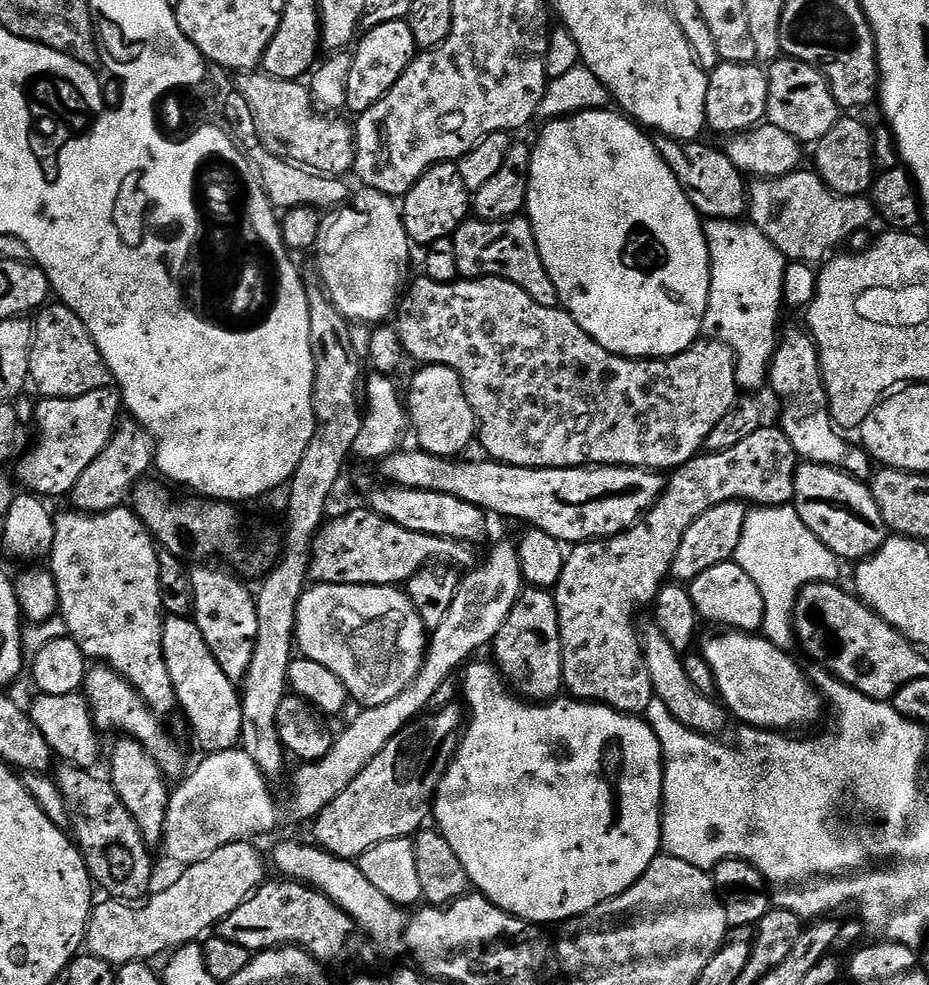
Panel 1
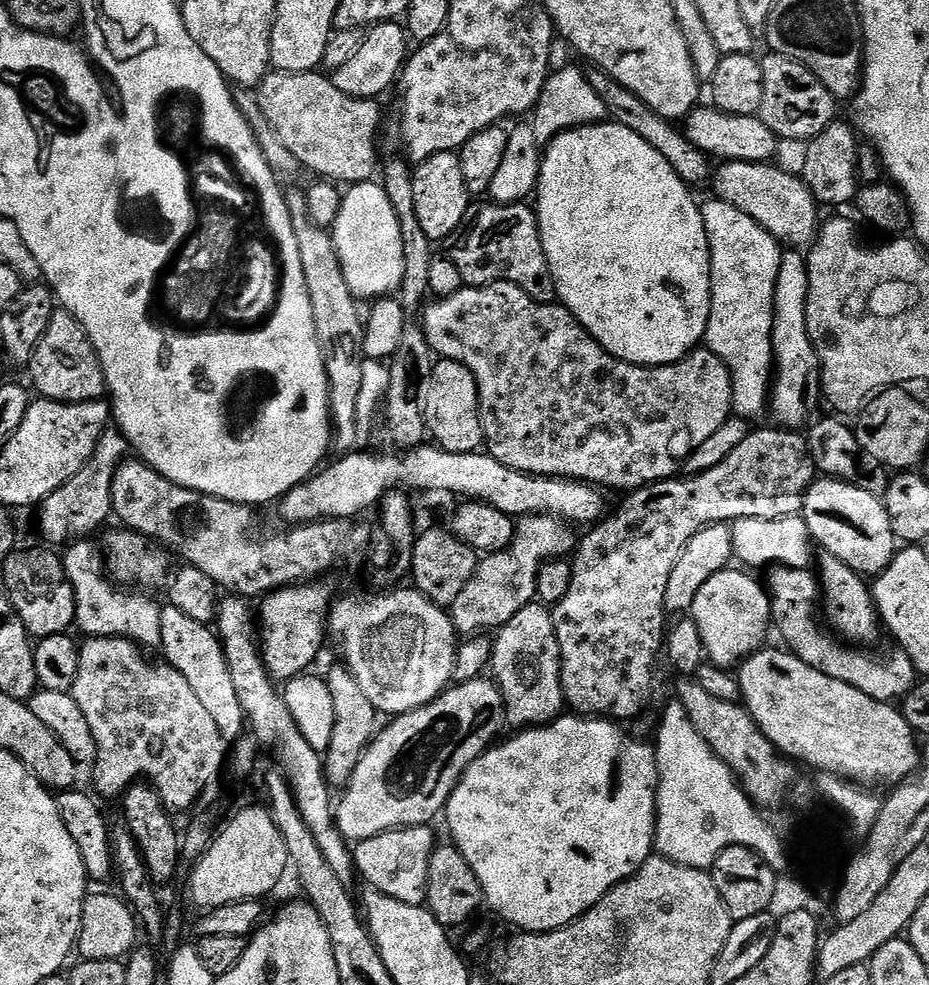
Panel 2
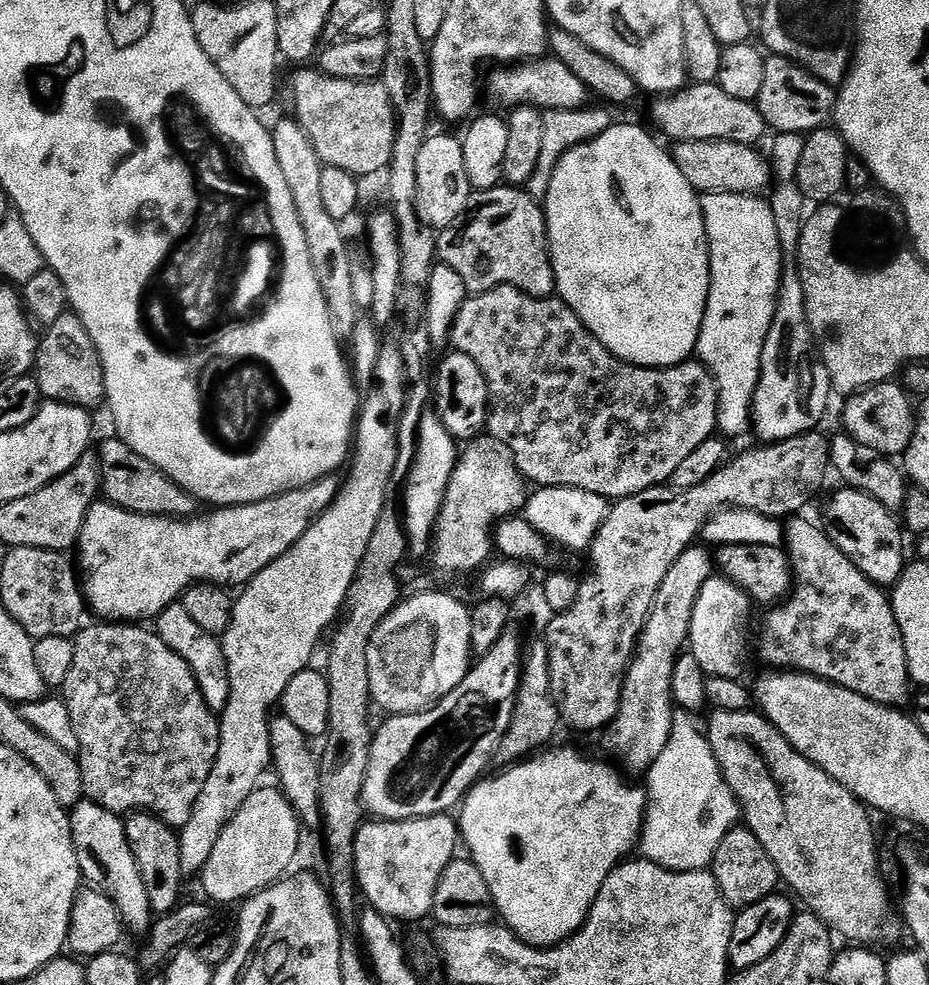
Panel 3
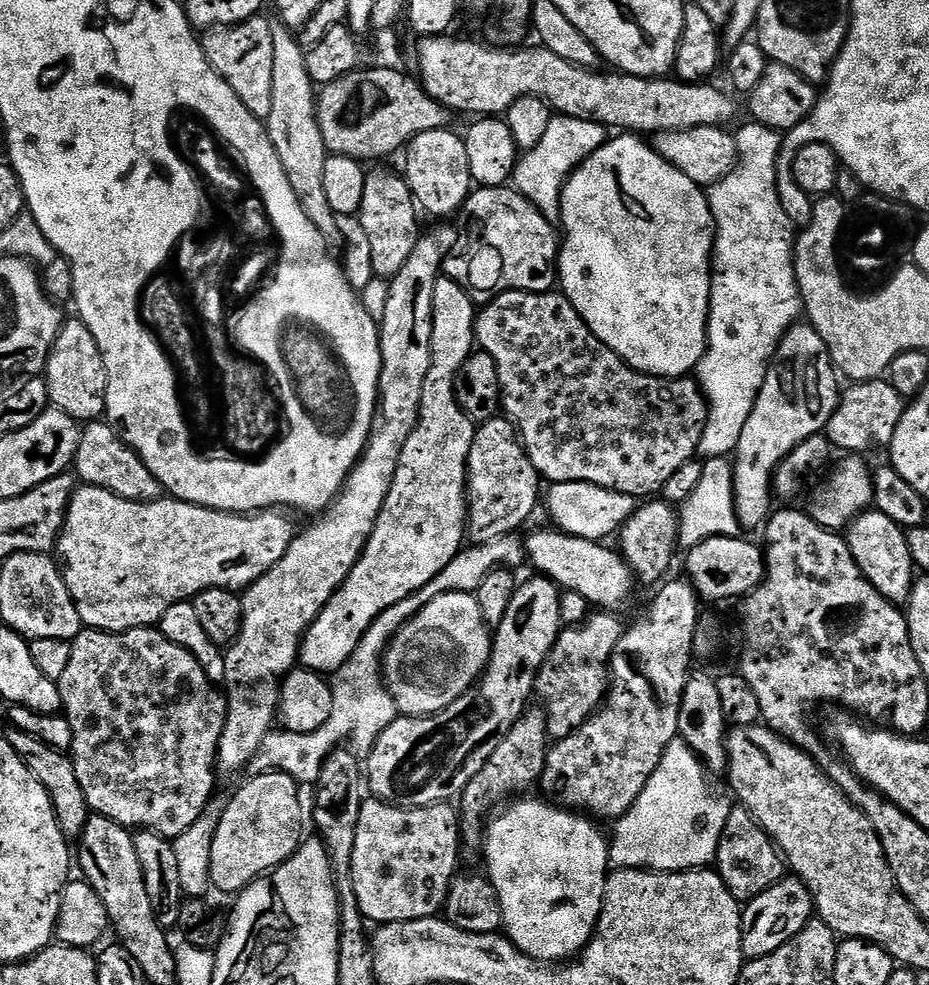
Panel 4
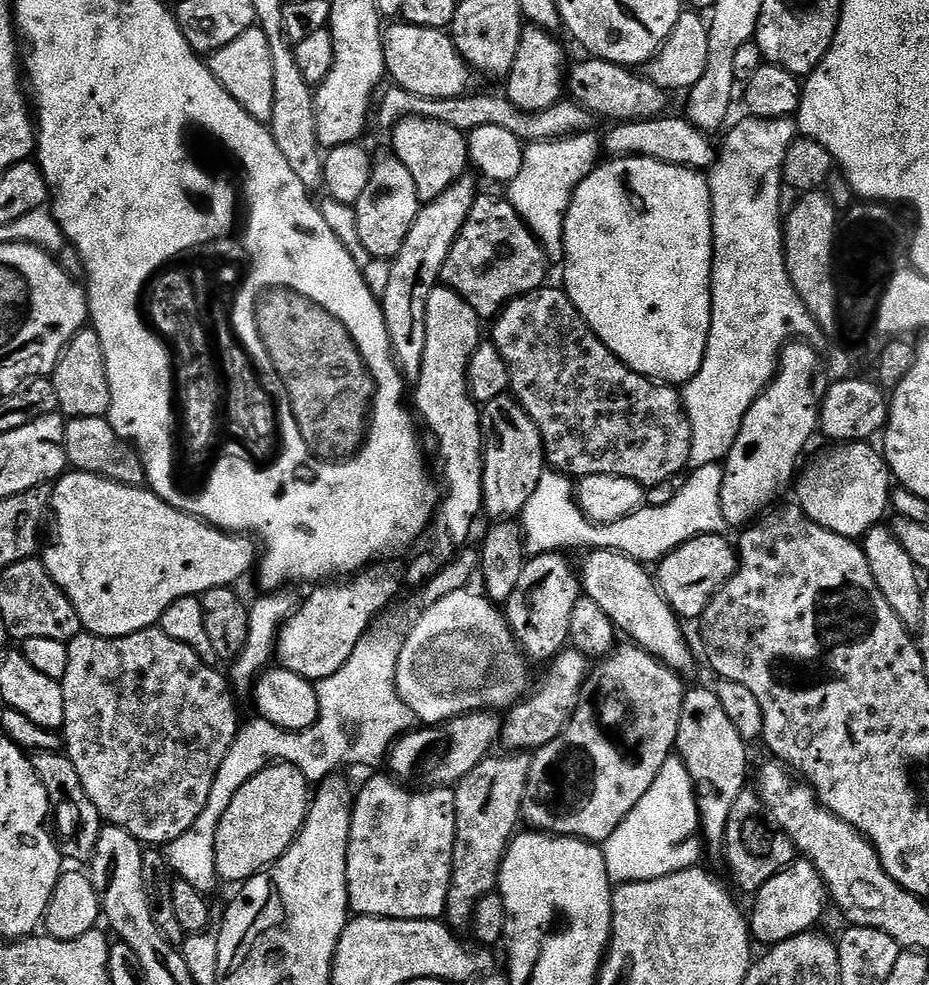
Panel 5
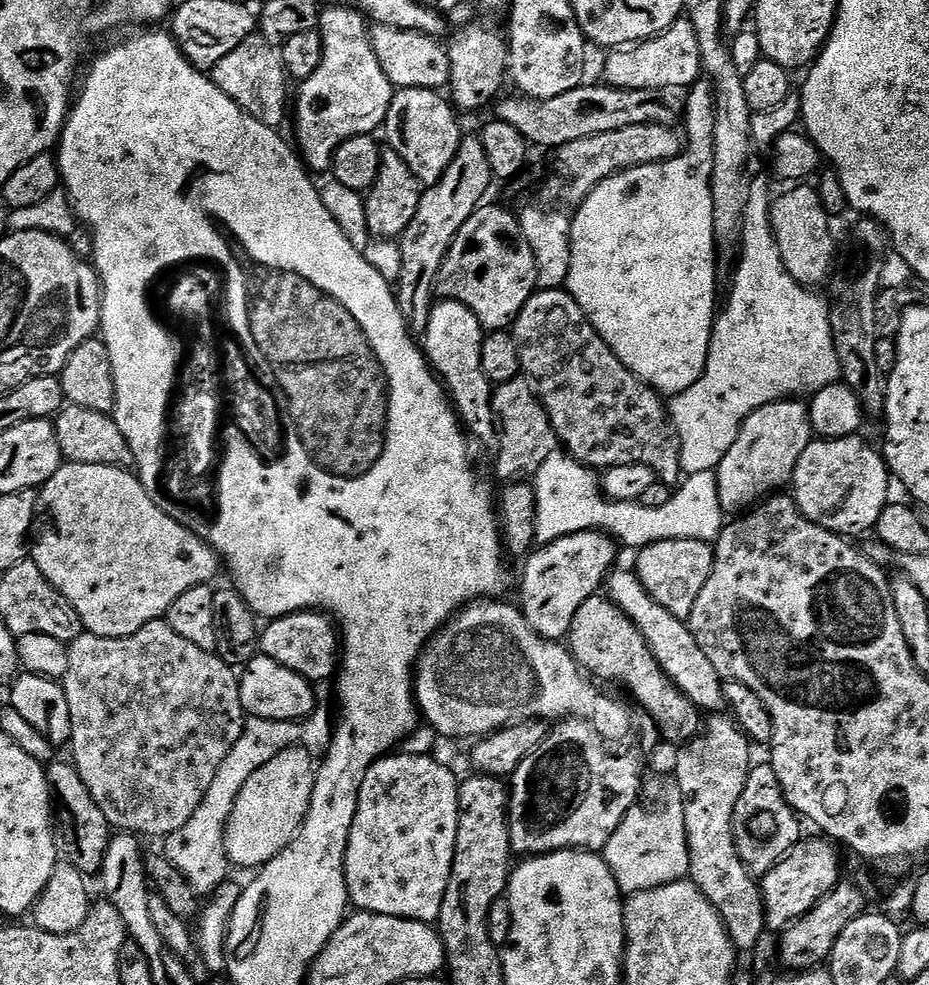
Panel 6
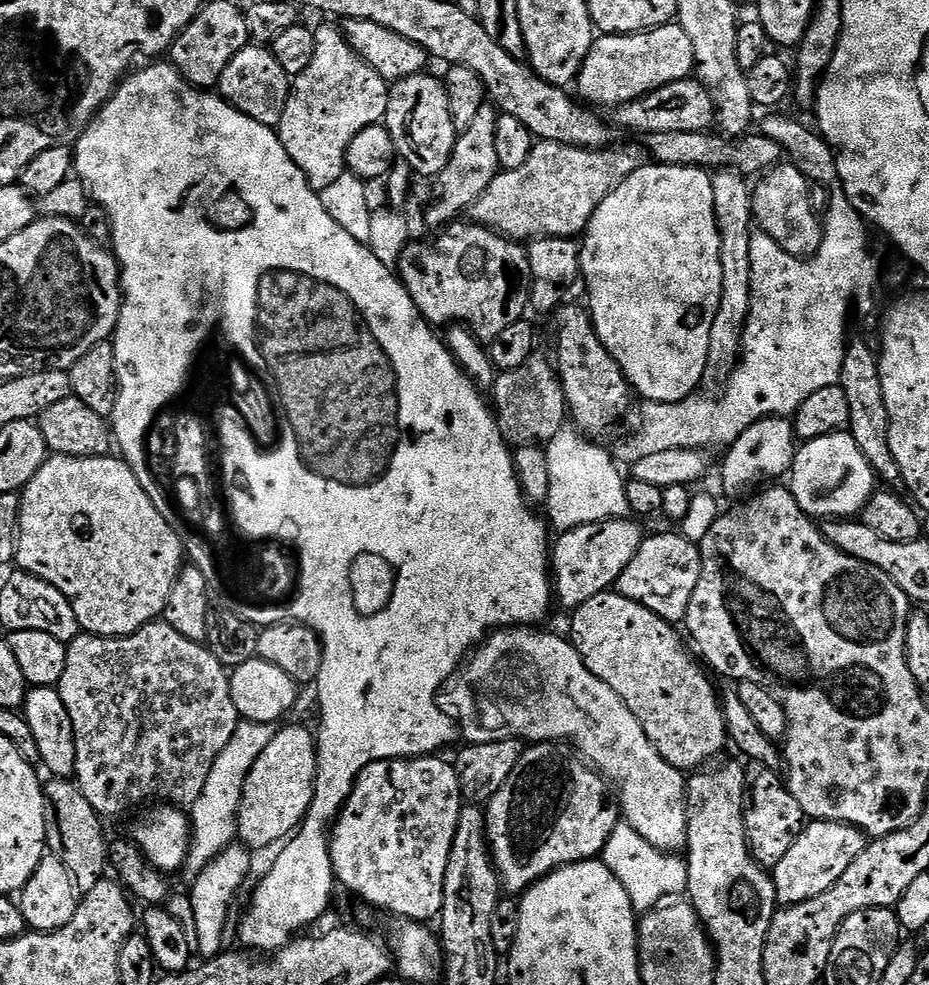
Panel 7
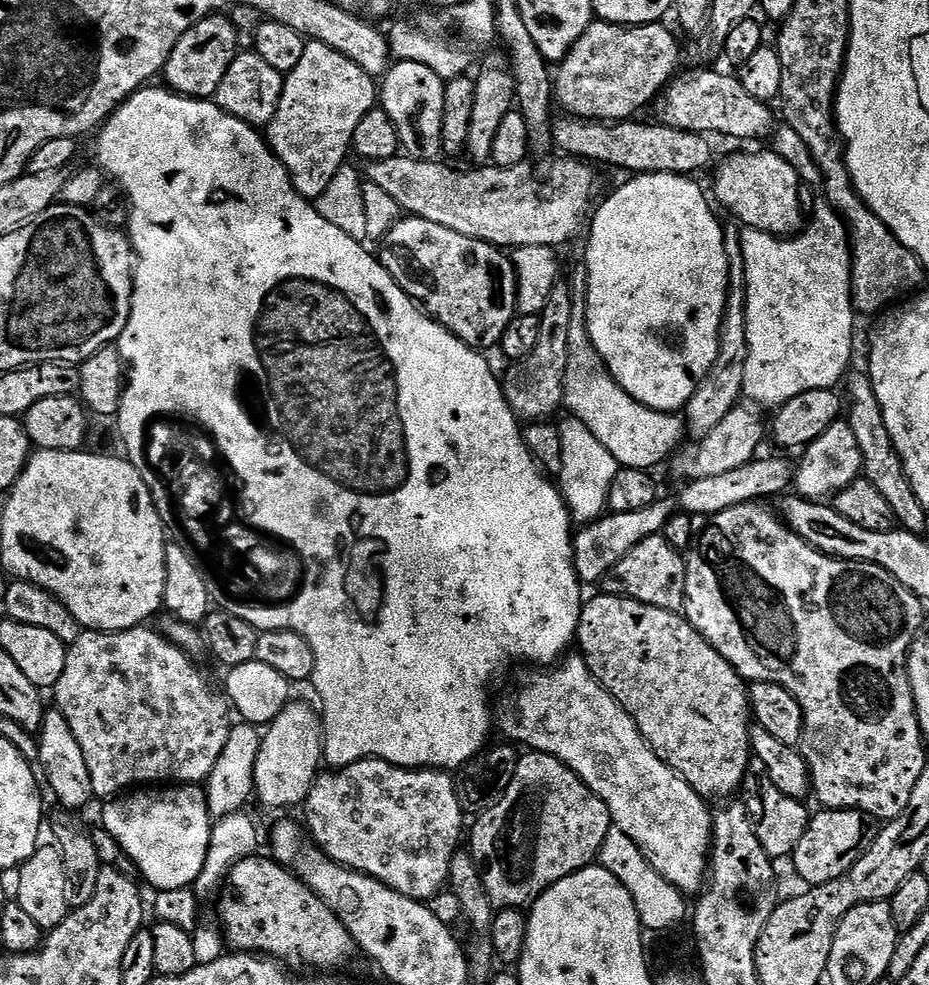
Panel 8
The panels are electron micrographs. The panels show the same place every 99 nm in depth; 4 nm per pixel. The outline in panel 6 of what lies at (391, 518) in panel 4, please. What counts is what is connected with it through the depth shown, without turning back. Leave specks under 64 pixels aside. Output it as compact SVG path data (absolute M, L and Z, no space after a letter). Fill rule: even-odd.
M440 300L432 305L430 322L422 337L422 351L428 357L433 372L442 381L467 435L472 438L477 436L480 440L487 436L495 437L498 432L496 415L492 412L494 385L482 370L482 342L485 335L486 329L471 310L462 306L462 302ZM320 610L291 612L267 621L259 633L258 648L266 658L274 658L278 666L286 666L286 670L294 670L310 682L331 681L342 660L342 637L337 625Z

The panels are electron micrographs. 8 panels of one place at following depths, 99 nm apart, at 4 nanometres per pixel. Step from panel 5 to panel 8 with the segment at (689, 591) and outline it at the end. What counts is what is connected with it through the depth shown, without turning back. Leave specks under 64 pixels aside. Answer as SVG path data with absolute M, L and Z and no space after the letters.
M664 535L651 536L646 538L646 542L638 542L618 566L614 566L604 575L602 588L607 595L625 596L627 600L637 600L650 606L658 606L658 610L670 610L671 612L680 612L684 606L686 598L686 578L688 577L688 562L685 553L679 548L670 546L668 539Z

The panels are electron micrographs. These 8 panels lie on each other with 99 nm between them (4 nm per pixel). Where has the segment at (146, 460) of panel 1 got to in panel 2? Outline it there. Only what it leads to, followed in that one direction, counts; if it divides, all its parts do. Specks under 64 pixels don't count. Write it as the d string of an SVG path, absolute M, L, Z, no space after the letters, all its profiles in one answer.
M109 426L104 429L102 438L98 442L98 446L94 450L94 454L86 462L86 466L82 466L82 470L78 474L74 474L74 478L70 478L70 482L66 482L62 486L58 486L58 490L54 490L54 494L50 494L45 500L41 500L38 505L40 511L40 532L45 536L47 543L52 546L67 545L69 542L77 540L89 539L104 523L109 519L113 519L112 510L112 487L114 486L114 476L120 465L130 456L130 443L124 433L115 426Z

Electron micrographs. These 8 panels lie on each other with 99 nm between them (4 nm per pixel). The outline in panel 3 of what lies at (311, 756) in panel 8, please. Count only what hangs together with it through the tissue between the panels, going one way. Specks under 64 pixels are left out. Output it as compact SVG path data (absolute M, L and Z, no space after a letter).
M257 787L250 798L242 802L242 810L238 810L238 814L234 814L232 821L222 830L222 838L218 838L218 846L214 846L210 862L206 862L202 881L204 892L209 896L207 899L213 905L239 905L249 896L255 896L271 884L285 879L289 871L287 868L300 852L300 819L279 787L264 787Z

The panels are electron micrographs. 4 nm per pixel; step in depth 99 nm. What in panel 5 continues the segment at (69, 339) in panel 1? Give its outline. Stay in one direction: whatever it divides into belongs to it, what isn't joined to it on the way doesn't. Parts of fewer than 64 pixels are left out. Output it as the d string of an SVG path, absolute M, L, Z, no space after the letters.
M84 327L64 348L51 374L54 394L58 394L58 409L65 417L107 417L110 410L110 382L106 374L106 358L95 328Z

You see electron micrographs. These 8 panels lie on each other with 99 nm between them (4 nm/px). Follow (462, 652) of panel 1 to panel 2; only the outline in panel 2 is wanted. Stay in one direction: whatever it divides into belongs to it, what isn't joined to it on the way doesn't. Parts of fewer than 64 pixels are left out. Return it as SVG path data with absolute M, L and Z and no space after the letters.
M521 516L515 521L516 532L512 535L512 545L501 552L489 552L476 565L476 573L462 586L462 594L454 598L450 606L452 624L461 637L467 638L477 634L487 633L489 630L499 630L522 606L536 600L536 573L547 561L564 558L573 551L572 532L565 521L555 516Z

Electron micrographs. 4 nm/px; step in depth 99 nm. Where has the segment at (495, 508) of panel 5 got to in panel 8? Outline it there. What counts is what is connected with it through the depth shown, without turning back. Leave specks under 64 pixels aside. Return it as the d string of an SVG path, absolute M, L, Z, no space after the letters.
M561 282L550 290L550 298L539 314L542 322L536 347L524 360L515 361L508 373L503 373L504 397L512 413L524 422L544 422L564 403L564 383L567 372L567 351L569 349L570 318L573 313L571 298L573 289Z

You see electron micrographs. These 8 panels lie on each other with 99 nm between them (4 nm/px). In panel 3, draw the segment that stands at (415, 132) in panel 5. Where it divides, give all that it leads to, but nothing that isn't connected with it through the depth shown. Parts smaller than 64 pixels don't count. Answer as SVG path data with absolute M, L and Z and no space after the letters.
M429 135L422 150L418 150L418 198L420 217L425 225L437 230L447 230L463 217L468 199L474 189L466 178L466 161L462 158L462 146L457 137Z

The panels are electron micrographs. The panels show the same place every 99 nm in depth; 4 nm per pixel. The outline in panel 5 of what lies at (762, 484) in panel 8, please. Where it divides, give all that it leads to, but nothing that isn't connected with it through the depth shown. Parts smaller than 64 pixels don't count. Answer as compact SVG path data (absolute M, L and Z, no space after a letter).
M547 552L533 556L525 563L522 579L514 594L510 594L506 605L508 625L512 628L517 645L529 661L555 660L569 643L570 614L582 595L577 569L567 560L567 555L559 552Z

